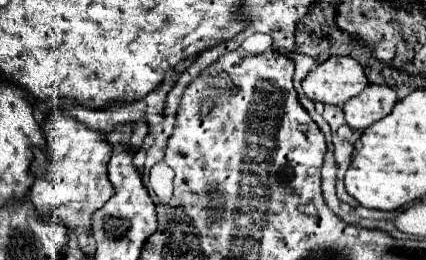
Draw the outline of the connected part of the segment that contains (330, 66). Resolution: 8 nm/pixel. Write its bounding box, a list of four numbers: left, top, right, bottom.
[302,57,368,105]

